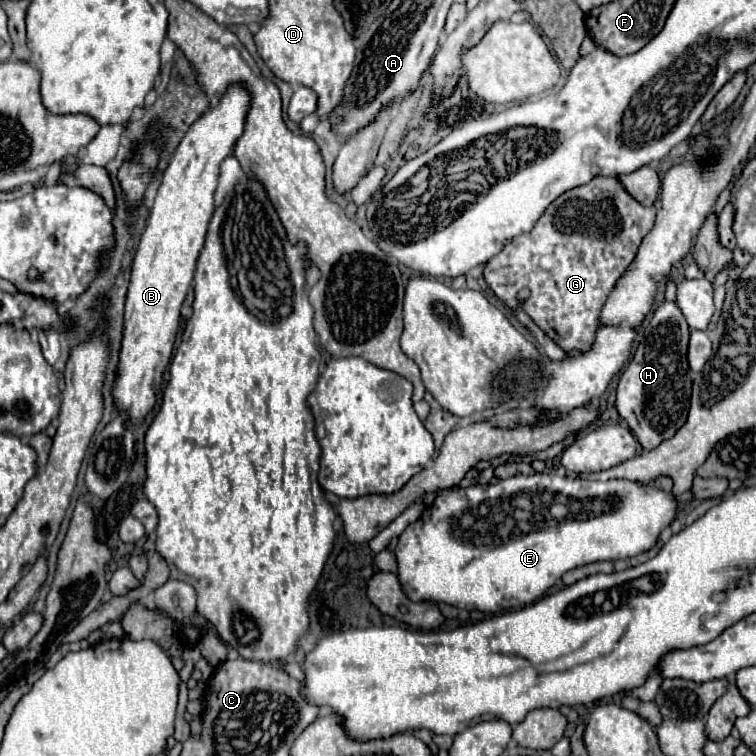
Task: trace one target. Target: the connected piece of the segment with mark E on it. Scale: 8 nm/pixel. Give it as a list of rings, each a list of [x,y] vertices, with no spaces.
[[[535,473],[535,475],[515,475],[515,477],[509,477],[505,481],[491,483],[487,487],[473,485],[467,489],[459,487],[459,491],[443,489],[443,491],[439,491],[435,503],[429,507],[429,523],[427,523],[427,515],[421,515],[399,537],[399,545],[395,549],[395,555],[397,555],[397,563],[399,563],[401,587],[411,601],[437,601],[437,603],[441,601],[441,603],[449,603],[449,605],[455,605],[455,607],[467,609],[467,611],[479,609],[483,613],[501,613],[501,609],[509,611],[509,609],[525,607],[525,605],[531,605],[535,599],[539,599],[547,589],[551,589],[555,585],[555,581],[561,579],[563,573],[567,573],[575,567],[595,563],[595,561],[629,559],[629,557],[635,557],[643,551],[649,551],[659,541],[661,531],[673,523],[673,519],[677,517],[677,511],[679,511],[679,503],[677,503],[673,493],[661,491],[653,485],[627,481],[627,479],[589,481],[589,479],[567,479],[567,477],[559,477],[557,473]]]

